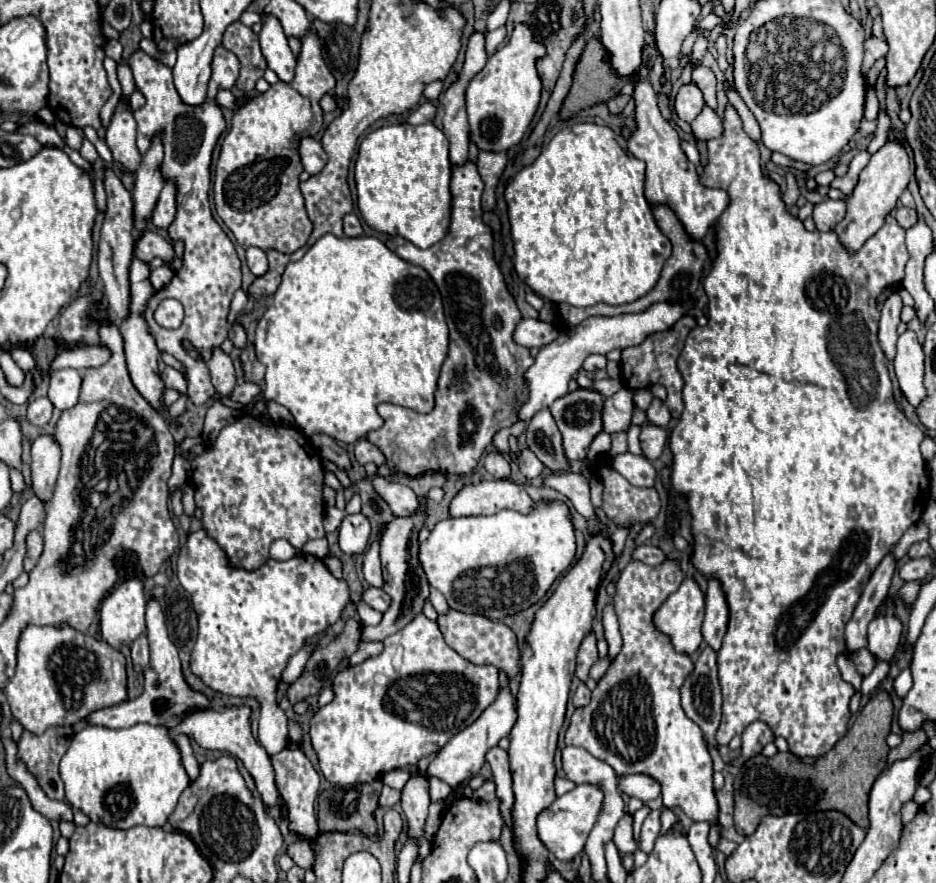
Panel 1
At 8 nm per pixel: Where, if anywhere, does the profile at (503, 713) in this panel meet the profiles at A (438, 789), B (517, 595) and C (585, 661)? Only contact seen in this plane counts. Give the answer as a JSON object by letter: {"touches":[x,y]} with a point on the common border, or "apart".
{"A":{"touches":[433,775]},"B":"apart","C":"apart"}

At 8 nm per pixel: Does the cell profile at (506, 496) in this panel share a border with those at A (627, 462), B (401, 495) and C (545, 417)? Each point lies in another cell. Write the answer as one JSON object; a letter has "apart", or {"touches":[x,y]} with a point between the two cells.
{"A":"apart","B":"apart","C":"apart"}

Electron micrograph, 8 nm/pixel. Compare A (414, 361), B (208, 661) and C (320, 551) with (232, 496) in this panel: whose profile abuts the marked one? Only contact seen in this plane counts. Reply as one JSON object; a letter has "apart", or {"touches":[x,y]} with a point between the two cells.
{"A":{"touches":[300,431]},"B":{"touches":[226,556]},"C":{"touches":[313,539]}}

